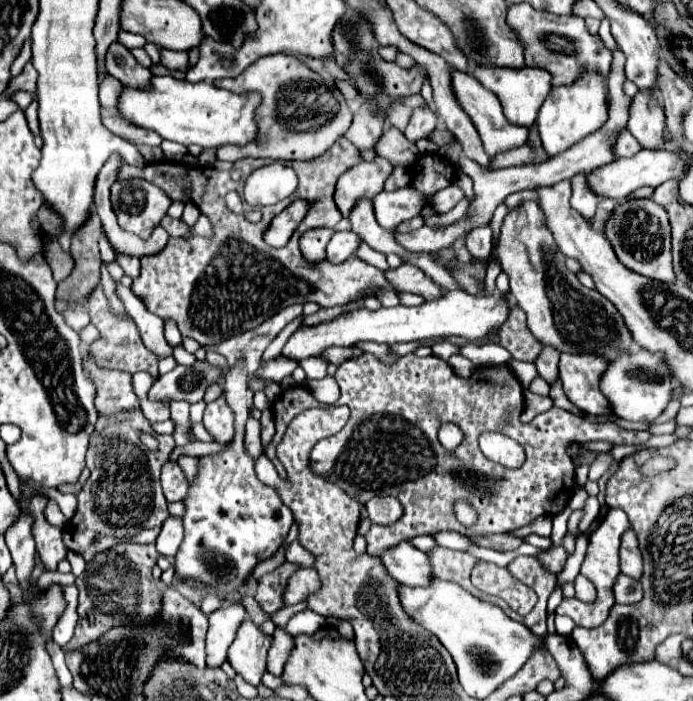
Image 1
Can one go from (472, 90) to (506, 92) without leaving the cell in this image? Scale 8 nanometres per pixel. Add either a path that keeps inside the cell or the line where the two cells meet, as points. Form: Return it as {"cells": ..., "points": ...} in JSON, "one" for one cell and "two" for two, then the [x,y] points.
{"cells":"two","points":[[470,73],[486,89],[496,94],[496,97],[500,100],[504,115],[510,123],[531,128]]}

